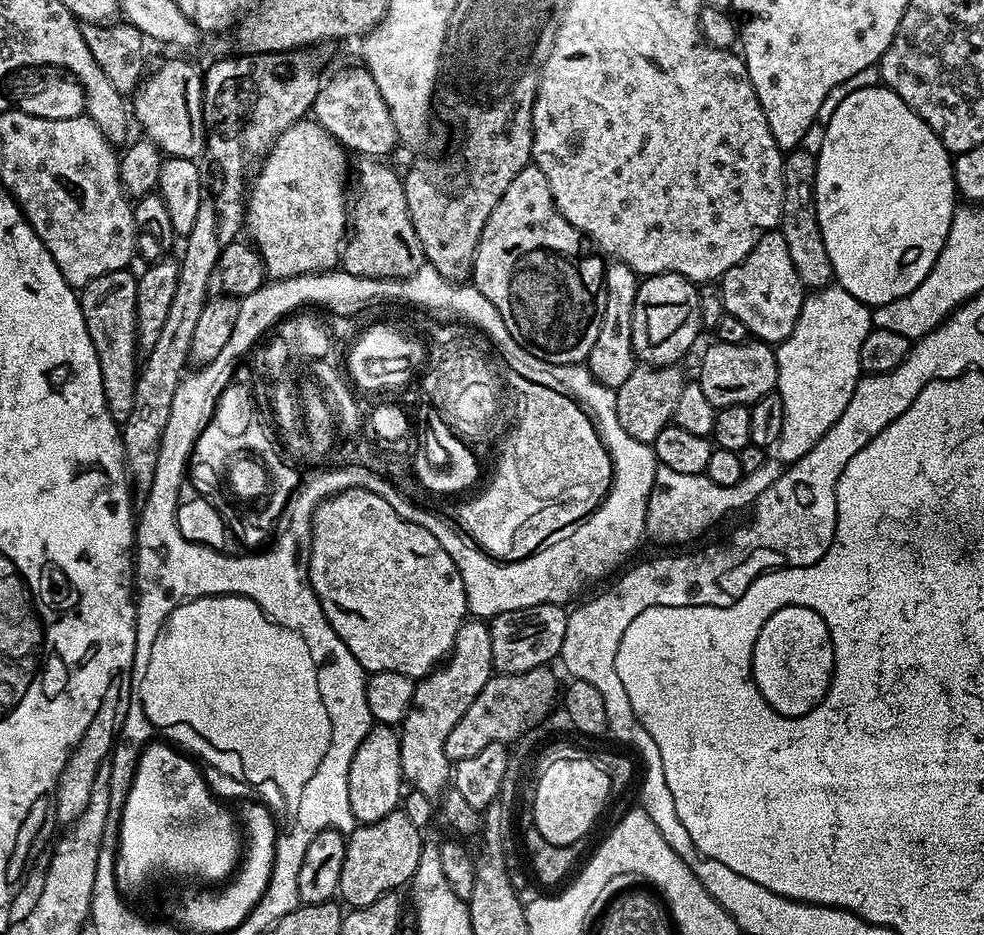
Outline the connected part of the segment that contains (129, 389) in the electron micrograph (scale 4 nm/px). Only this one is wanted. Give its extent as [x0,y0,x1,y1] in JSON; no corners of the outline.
[79,271,138,422]

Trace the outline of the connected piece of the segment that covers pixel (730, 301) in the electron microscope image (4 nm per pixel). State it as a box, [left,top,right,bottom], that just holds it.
[719,230,806,346]

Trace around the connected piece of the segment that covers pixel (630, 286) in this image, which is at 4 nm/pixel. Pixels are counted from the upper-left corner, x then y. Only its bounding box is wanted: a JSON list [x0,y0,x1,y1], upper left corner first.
[586,262,638,390]

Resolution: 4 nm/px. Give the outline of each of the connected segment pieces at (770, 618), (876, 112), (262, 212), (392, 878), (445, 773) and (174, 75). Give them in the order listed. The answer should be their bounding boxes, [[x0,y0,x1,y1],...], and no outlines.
[[748,600,848,720],[816,86,958,306],[246,118,350,280],[339,810,422,909],[399,619,494,797],[134,60,206,161]]

